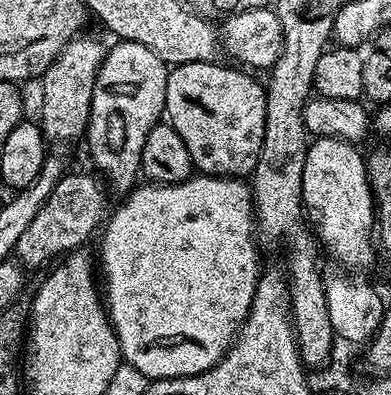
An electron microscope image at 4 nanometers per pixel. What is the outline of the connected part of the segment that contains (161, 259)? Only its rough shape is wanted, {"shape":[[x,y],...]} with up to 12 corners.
{"shape":[[144,183],[100,237],[120,356],[214,367],[262,272],[252,190]]}

